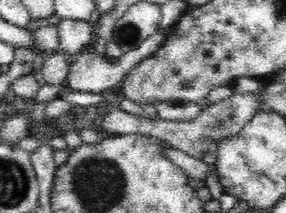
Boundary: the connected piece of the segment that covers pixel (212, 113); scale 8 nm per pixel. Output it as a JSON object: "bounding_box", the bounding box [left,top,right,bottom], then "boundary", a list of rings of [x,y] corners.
{"bounding_box":[99,90,263,160],"boundary":[[[263,90],[255,92],[255,94],[237,94],[234,93],[232,97],[222,99],[207,105],[202,110],[202,113],[191,121],[169,121],[169,120],[147,120],[146,118],[138,118],[138,116],[131,116],[127,112],[109,112],[105,118],[101,118],[99,125],[107,132],[116,133],[119,135],[127,133],[139,133],[151,137],[157,137],[170,145],[193,158],[202,160],[203,152],[215,153],[217,150],[217,142],[221,138],[227,136],[235,136],[239,134],[241,129],[257,114],[259,109],[259,100]]]}

